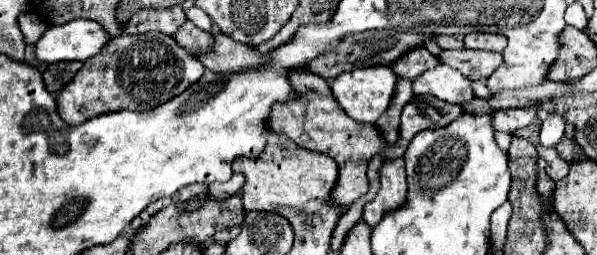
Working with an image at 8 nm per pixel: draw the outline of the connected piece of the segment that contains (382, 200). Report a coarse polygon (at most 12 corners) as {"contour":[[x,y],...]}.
{"contour":[[404,157],[380,167],[380,191],[364,205],[374,227],[384,211],[406,199]]}

